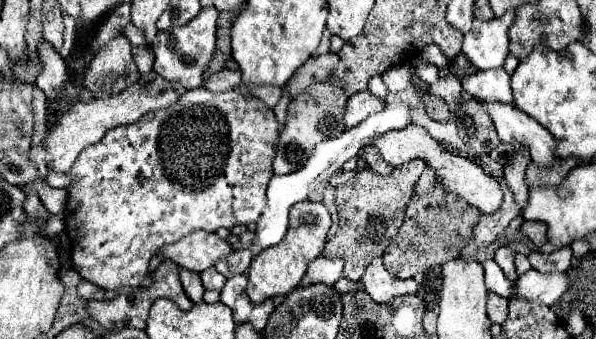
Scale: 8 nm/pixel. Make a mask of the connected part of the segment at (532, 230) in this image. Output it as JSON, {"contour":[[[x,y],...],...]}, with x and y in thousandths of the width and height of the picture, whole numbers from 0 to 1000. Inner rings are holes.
{"contour":[[[879,652],[872,681],[879,681],[899,729],[909,729],[919,717],[919,664],[906,652]]]}

